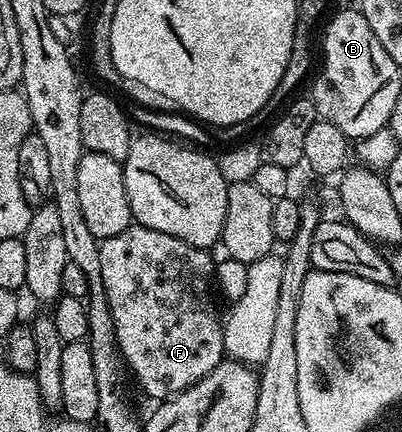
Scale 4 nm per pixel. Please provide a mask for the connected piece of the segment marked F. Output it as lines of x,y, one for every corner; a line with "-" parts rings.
137,225
124,229
124,233
116,233
116,237
101,240
98,244
98,252
100,253
100,277
104,281
104,293
108,297
108,305
112,309
112,321
116,325
118,348
122,350
122,358
132,374
133,380
135,377
142,385
143,391
151,395
154,401
161,401
169,399
172,395
180,394
184,389
196,385
196,381
208,377
208,373
212,373
212,369
216,369
216,365
222,362
227,354
224,345
224,333
222,332
223,320
220,315
218,319
218,311
214,308
214,299
210,296
210,287
212,291
212,284
216,279
215,256
210,256
211,252
207,248
193,247
168,233
160,233
156,229
148,229

